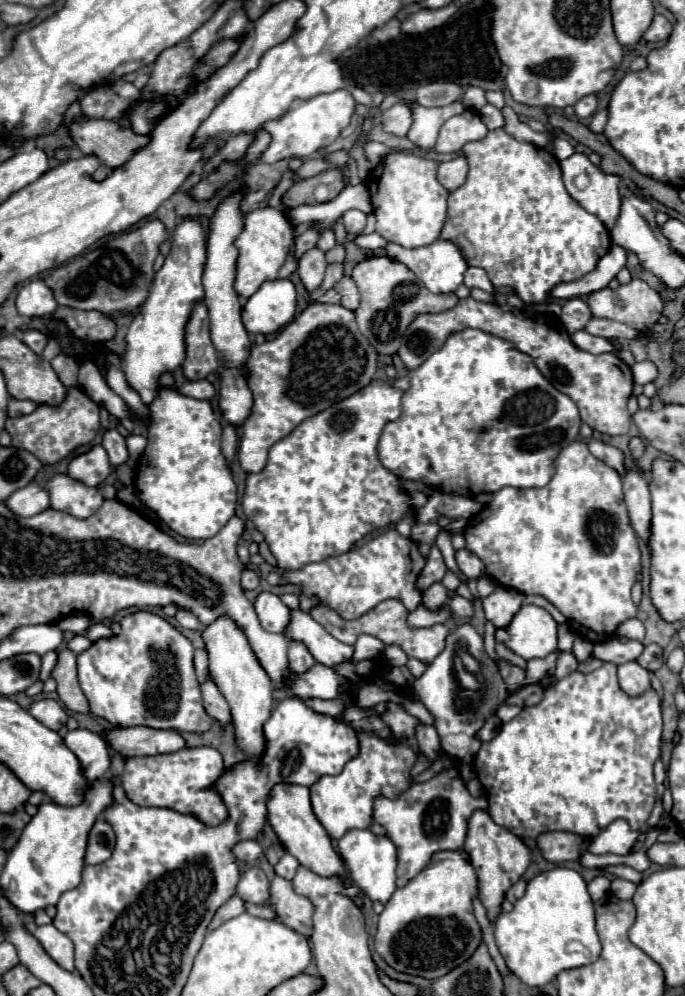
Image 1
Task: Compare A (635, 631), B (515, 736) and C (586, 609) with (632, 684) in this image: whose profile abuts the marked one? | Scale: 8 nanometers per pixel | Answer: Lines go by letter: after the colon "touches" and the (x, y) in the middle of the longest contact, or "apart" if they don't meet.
A: apart
B: touches (624, 690)
C: apart

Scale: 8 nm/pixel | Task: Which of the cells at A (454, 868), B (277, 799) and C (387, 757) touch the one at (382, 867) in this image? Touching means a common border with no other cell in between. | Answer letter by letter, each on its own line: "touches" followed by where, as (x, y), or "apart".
A: touches (390, 896)
B: touches (348, 877)
C: touches (350, 830)

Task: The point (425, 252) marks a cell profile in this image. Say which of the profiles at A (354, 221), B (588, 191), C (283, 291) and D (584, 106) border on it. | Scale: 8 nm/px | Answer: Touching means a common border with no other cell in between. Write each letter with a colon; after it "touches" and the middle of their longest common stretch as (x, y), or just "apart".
A: apart
B: apart
C: apart
D: apart

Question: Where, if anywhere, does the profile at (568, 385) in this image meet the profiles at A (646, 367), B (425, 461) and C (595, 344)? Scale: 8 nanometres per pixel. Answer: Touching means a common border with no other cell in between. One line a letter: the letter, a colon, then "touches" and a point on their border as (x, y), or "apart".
A: touches (631, 375)
B: touches (518, 350)
C: touches (586, 350)

